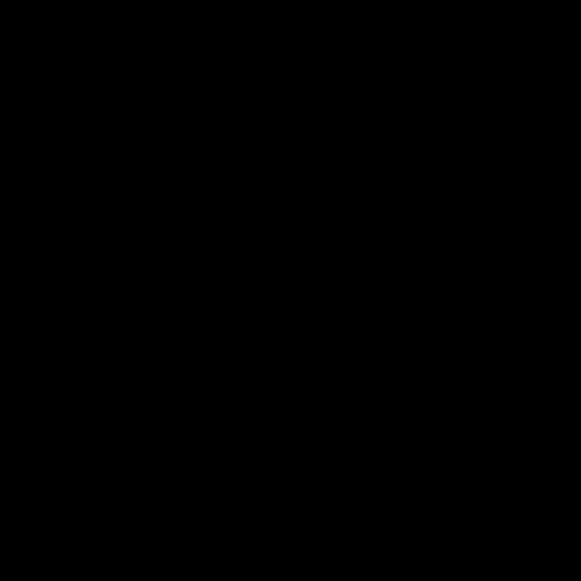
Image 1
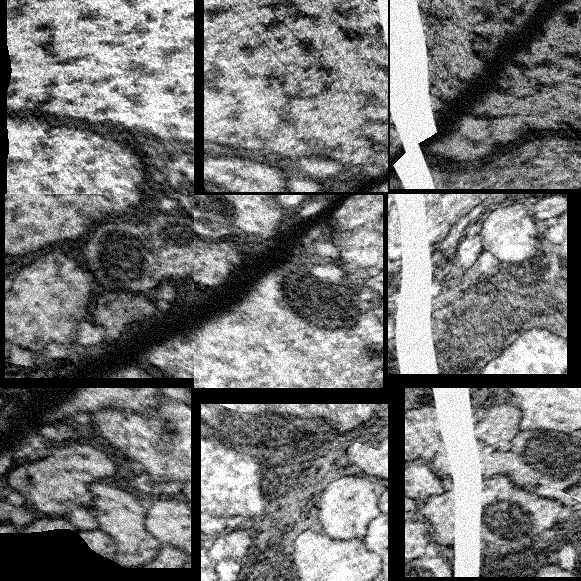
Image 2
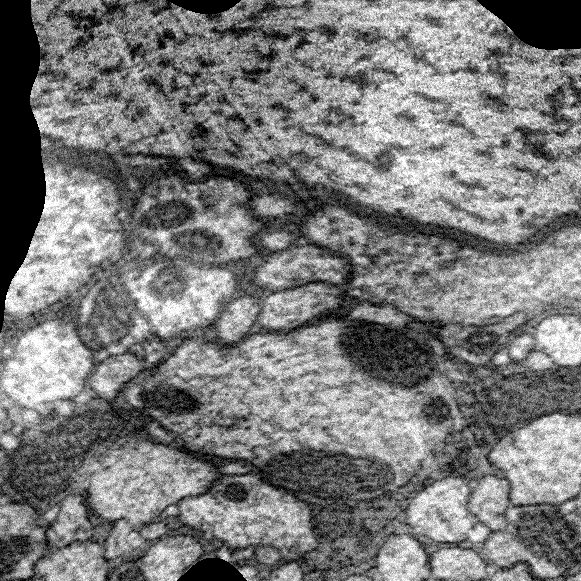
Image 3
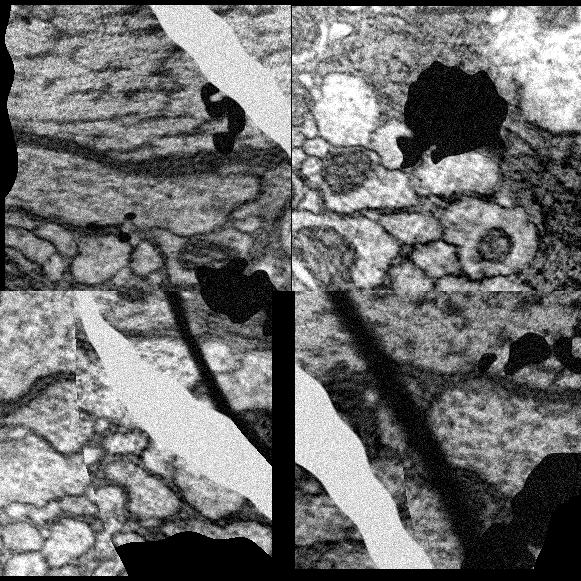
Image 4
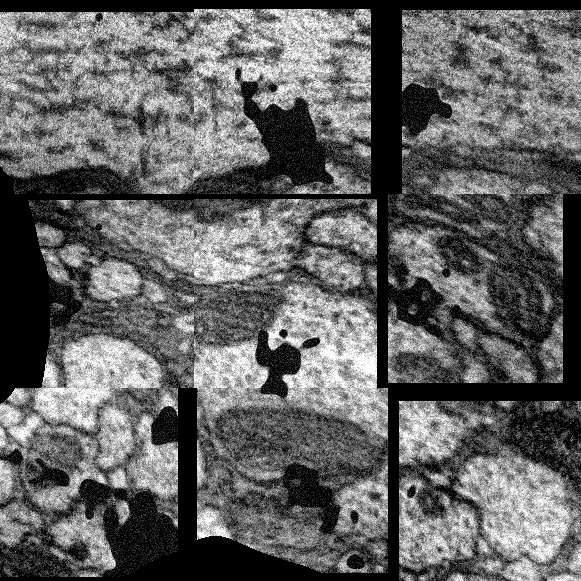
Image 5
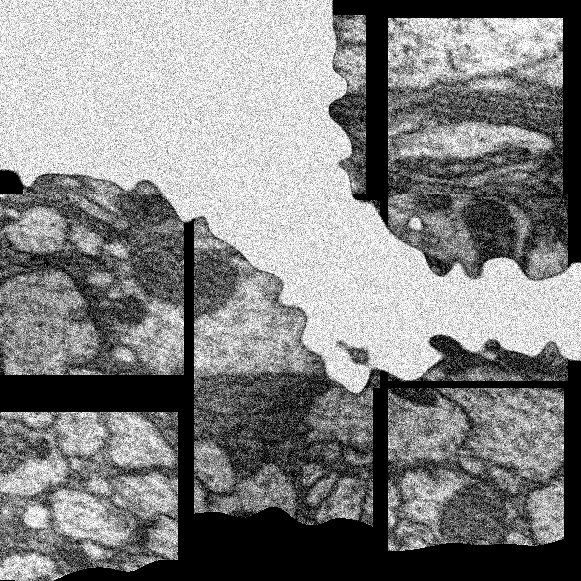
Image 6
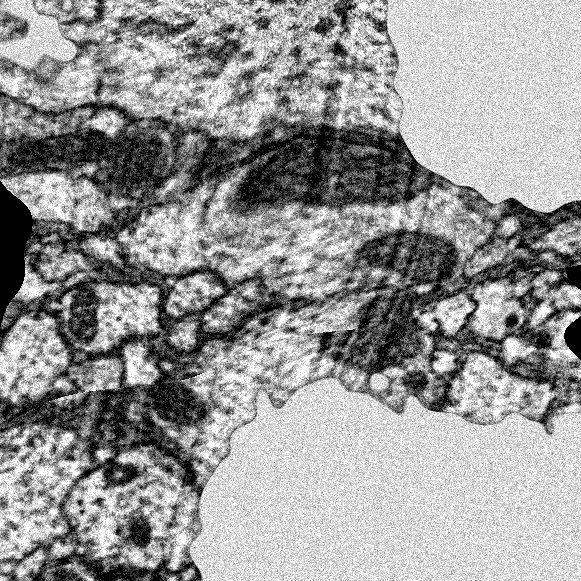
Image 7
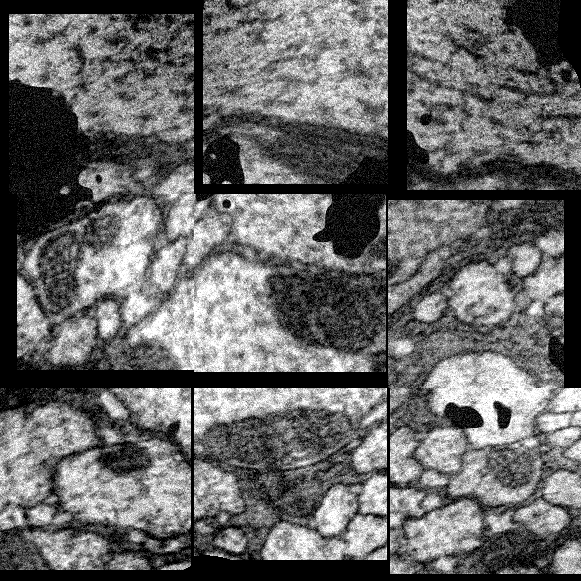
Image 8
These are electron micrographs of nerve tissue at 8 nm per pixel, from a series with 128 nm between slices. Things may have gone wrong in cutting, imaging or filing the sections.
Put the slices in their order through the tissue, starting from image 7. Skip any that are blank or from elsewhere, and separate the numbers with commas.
7, 6, 8, 5, 3, 2, 4

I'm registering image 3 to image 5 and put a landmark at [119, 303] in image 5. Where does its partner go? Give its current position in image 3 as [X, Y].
[554, 372]

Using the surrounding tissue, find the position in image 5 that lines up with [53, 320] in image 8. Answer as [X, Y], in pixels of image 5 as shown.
[535, 356]

